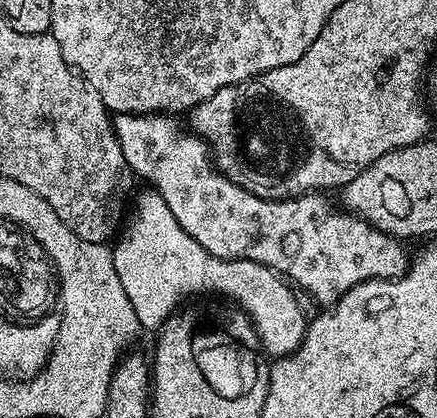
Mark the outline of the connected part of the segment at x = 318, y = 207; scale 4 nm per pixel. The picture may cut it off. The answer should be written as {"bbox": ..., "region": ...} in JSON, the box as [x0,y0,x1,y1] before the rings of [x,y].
{"bbox":[111,113,410,307],"region":[[[118,113],[111,124],[129,164],[130,174],[134,178],[142,177],[143,182],[157,189],[183,231],[211,255],[223,260],[245,258],[266,265],[288,278],[298,290],[306,289],[321,307],[336,305],[344,293],[359,283],[373,281],[376,277],[399,277],[409,268],[410,254],[405,254],[401,246],[404,244],[398,238],[388,237],[359,216],[342,212],[320,192],[304,193],[302,197],[289,197],[286,201],[268,201],[231,183],[215,164],[205,138],[186,126],[185,130],[177,121],[180,120],[176,116],[160,113]]]}

